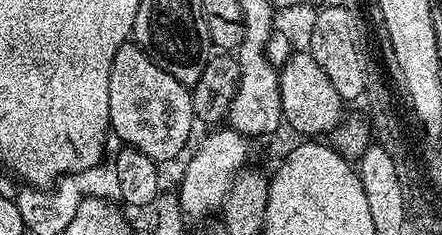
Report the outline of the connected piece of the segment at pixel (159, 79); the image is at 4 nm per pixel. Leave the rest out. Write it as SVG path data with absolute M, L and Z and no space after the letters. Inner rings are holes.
M139 45L118 47L110 67L110 129L130 149L142 151L151 161L172 161L188 145L194 118L189 86L162 71Z

